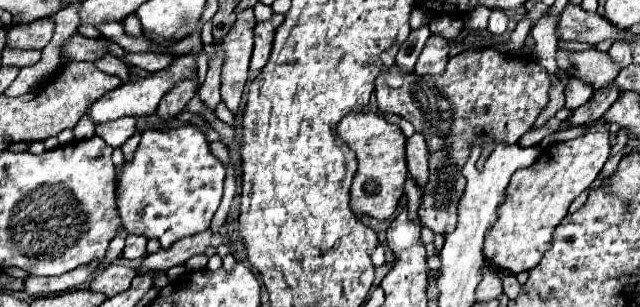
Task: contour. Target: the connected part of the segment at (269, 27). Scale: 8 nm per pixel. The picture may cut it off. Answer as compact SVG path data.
M272 16L272 20L256 24L256 44L250 60L250 70L262 70L266 66L274 42L274 32L282 24L282 20L284 16Z

